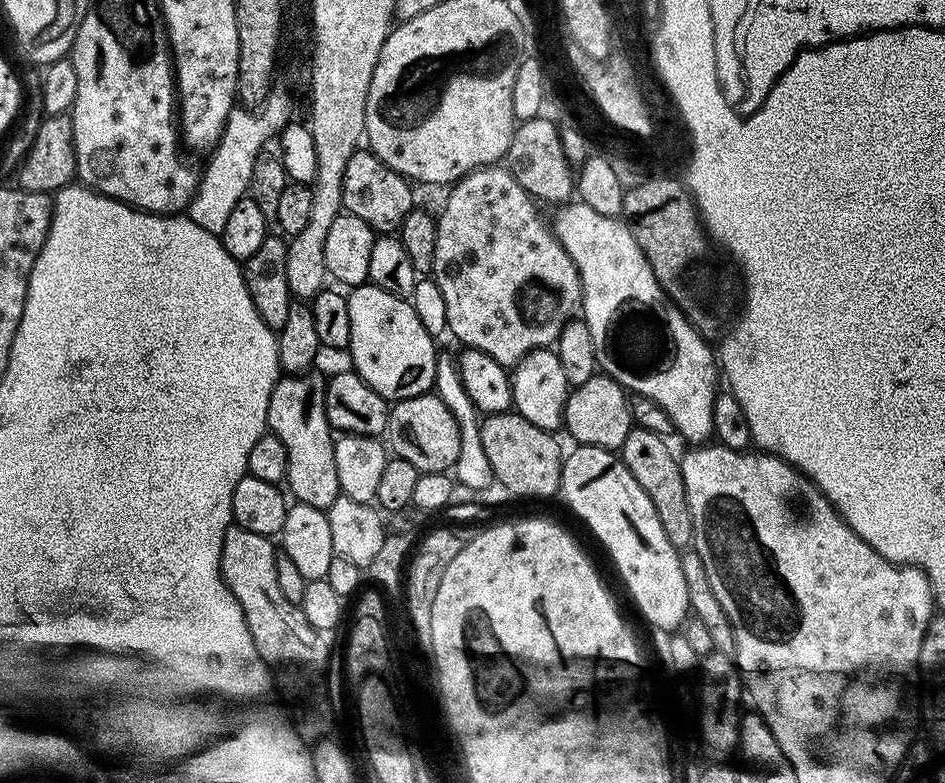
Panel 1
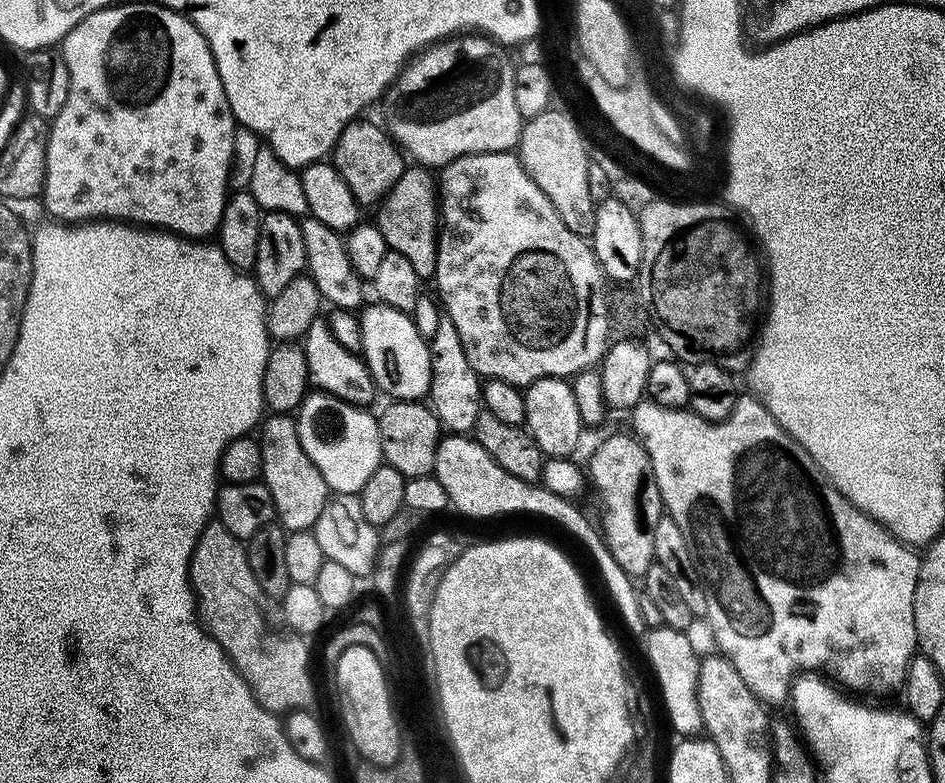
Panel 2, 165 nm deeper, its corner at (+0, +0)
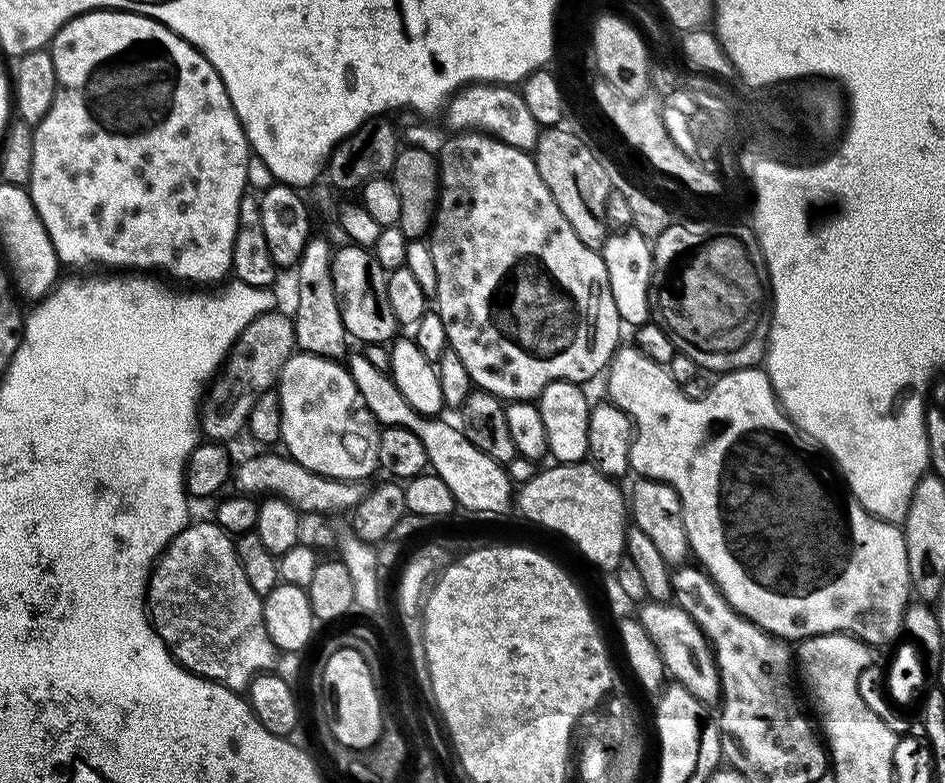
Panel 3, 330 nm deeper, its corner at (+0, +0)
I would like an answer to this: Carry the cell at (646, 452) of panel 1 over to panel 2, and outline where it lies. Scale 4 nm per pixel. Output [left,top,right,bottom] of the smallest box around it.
[586,432,662,554]

